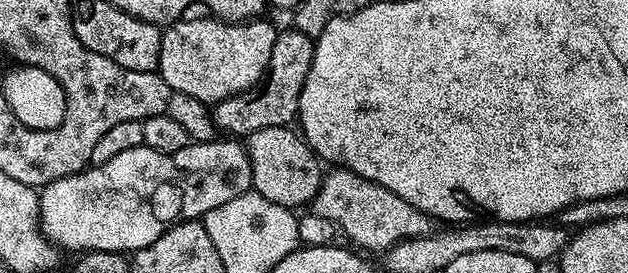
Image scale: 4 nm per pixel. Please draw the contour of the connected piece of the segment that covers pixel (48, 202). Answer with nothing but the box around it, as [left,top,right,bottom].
[38,145,167,253]

